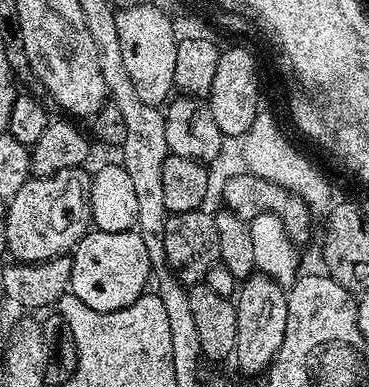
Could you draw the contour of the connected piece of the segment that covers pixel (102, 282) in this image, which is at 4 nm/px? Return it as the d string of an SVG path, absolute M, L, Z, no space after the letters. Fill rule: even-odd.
M89 230L72 249L72 273L70 274L71 295L78 298L78 302L86 302L90 310L99 312L113 312L130 306L139 296L145 295L147 286L153 279L150 257L146 254L145 243L136 230L130 232L97 232Z

